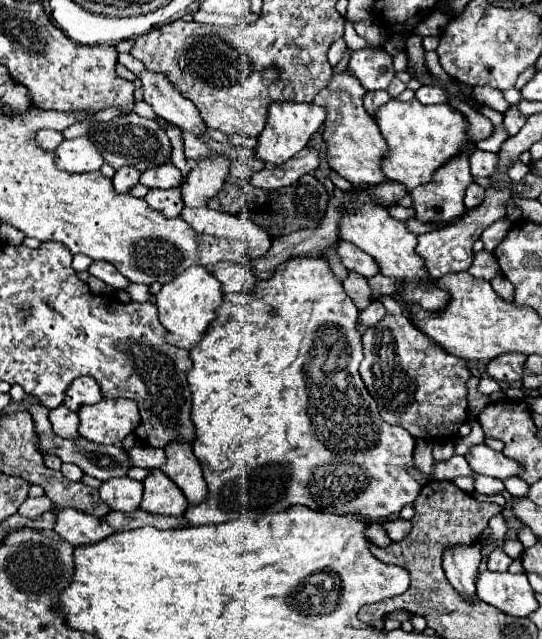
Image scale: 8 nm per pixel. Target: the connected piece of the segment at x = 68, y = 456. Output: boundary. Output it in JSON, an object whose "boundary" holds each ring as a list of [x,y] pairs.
{"boundary":[[[34,404],[28,408],[30,416],[34,418],[36,422],[36,434],[38,434],[38,450],[40,454],[48,456],[48,454],[56,454],[58,458],[62,458],[62,462],[70,462],[70,464],[76,464],[78,468],[82,468],[84,474],[88,476],[94,476],[98,480],[110,480],[110,478],[116,478],[116,476],[126,476],[128,468],[130,466],[130,460],[124,452],[124,448],[120,446],[104,446],[104,444],[94,444],[94,442],[88,442],[86,438],[60,438],[56,436],[52,430],[50,430],[50,422],[48,422],[48,408],[40,406],[40,404]]]}

